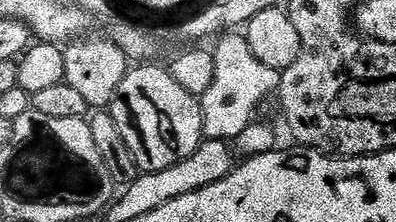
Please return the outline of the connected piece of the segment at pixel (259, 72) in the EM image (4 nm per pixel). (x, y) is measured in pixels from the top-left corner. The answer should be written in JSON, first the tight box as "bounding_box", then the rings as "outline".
{"bounding_box":[200,34,281,141],"outline":[[[224,34],[215,41],[211,49],[214,54],[214,82],[200,100],[204,112],[204,135],[209,140],[235,141],[242,130],[254,122],[256,102],[277,91],[280,87],[281,69],[271,68],[254,58],[247,35]]]}

